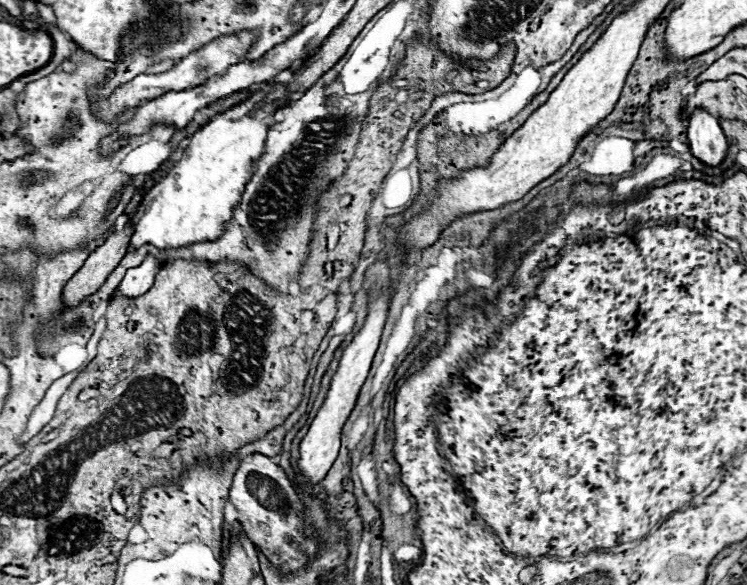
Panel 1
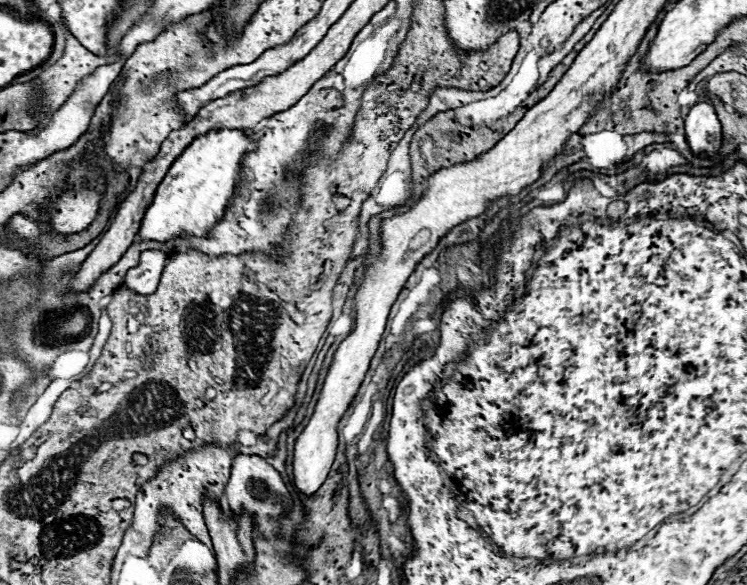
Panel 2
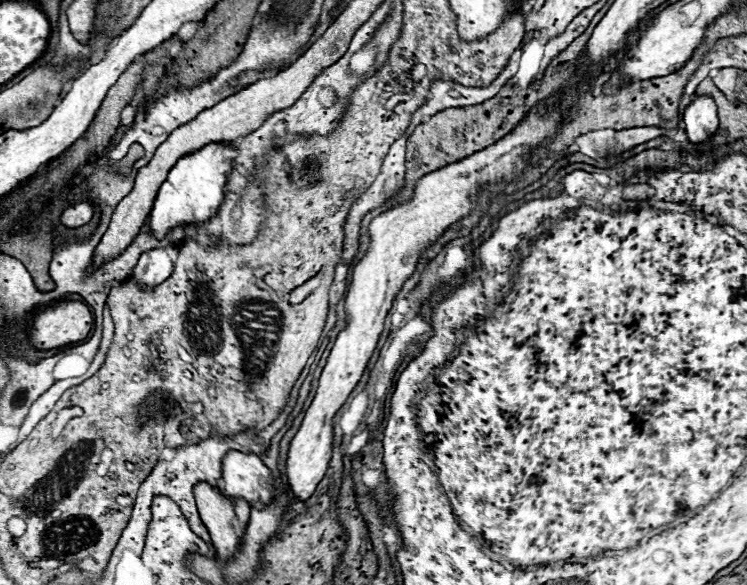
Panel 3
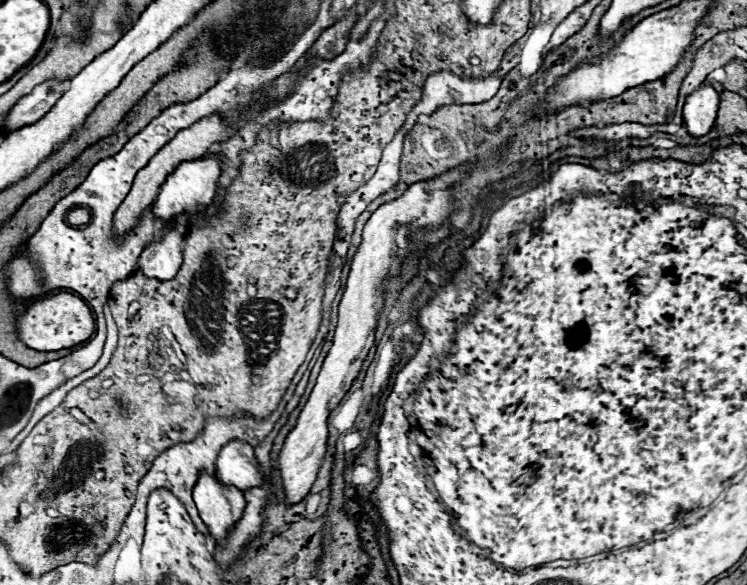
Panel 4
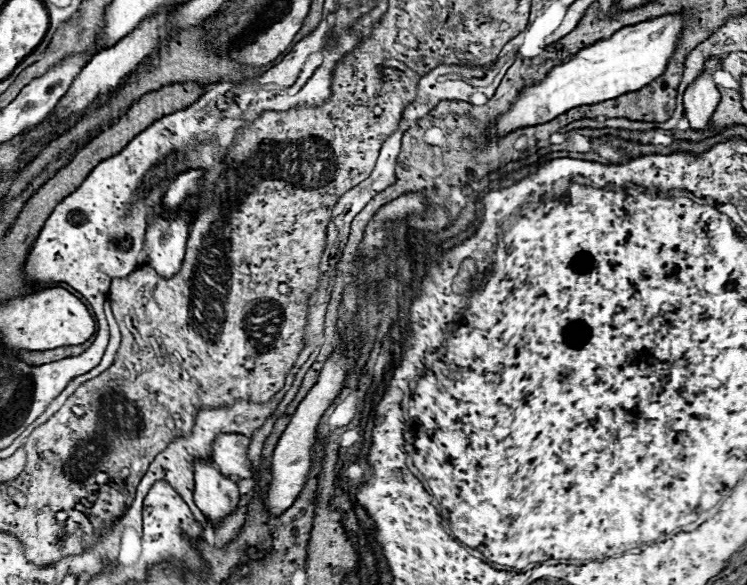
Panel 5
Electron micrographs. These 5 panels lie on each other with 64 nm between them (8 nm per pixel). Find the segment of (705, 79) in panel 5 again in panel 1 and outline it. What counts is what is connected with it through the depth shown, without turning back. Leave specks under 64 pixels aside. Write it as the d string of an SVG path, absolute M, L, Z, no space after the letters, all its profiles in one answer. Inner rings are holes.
M696 108L688 120L688 146L694 158L708 166L718 166L728 150L726 136L718 126L718 118L704 108Z

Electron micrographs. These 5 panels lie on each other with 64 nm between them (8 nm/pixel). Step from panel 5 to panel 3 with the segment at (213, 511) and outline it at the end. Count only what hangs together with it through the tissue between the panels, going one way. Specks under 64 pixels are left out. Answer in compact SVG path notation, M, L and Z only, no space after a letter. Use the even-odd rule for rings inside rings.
M200 482L194 488L194 498L198 504L200 518L212 536L216 554L220 558L232 558L238 548L238 516L242 506L246 506L246 500L232 500L208 482Z

